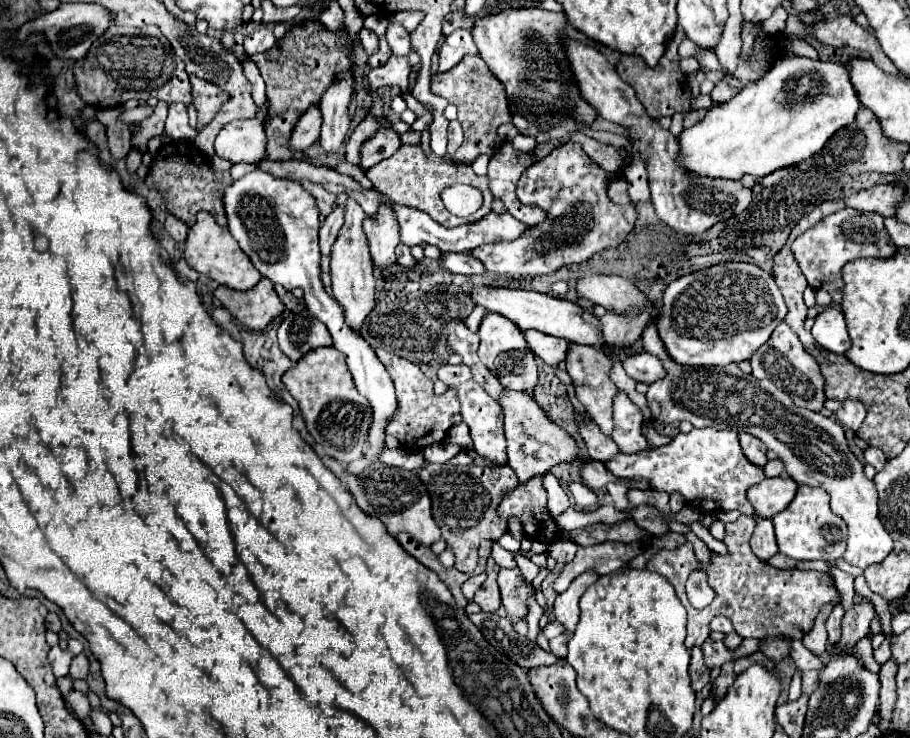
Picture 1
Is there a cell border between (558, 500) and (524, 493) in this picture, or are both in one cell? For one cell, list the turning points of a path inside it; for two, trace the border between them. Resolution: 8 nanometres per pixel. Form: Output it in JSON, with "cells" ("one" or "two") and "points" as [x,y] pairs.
{"cells":"two","points":[[546,473],[545,479],[542,479],[542,485],[544,486],[544,489],[547,491],[548,510],[550,517],[554,519]]}

